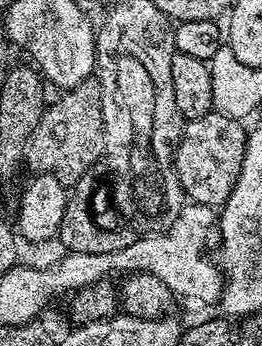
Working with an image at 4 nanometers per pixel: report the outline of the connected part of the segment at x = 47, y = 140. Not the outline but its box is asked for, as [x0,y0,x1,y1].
[25,79,105,178]

